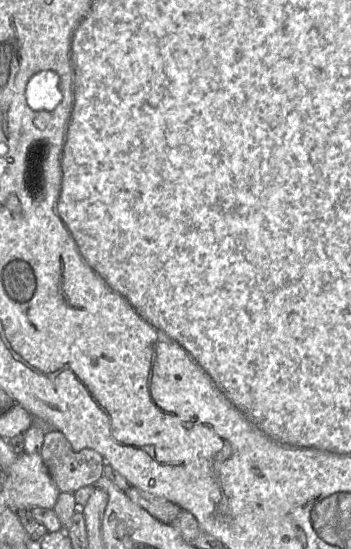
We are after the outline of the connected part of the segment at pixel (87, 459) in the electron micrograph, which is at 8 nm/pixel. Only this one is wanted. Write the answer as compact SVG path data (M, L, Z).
M58 430L45 433L41 456L60 492L75 493L82 487L95 486L104 475L101 454L89 448L75 451Z

